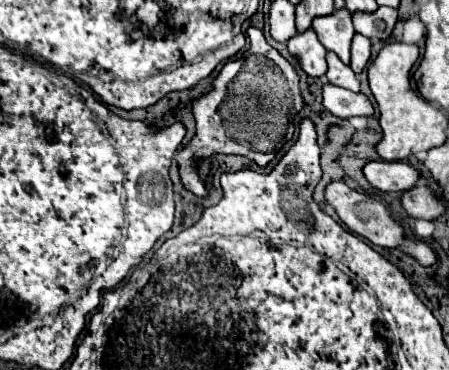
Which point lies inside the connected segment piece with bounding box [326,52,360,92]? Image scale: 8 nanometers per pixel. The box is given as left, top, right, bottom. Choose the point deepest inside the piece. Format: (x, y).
(339, 74)

